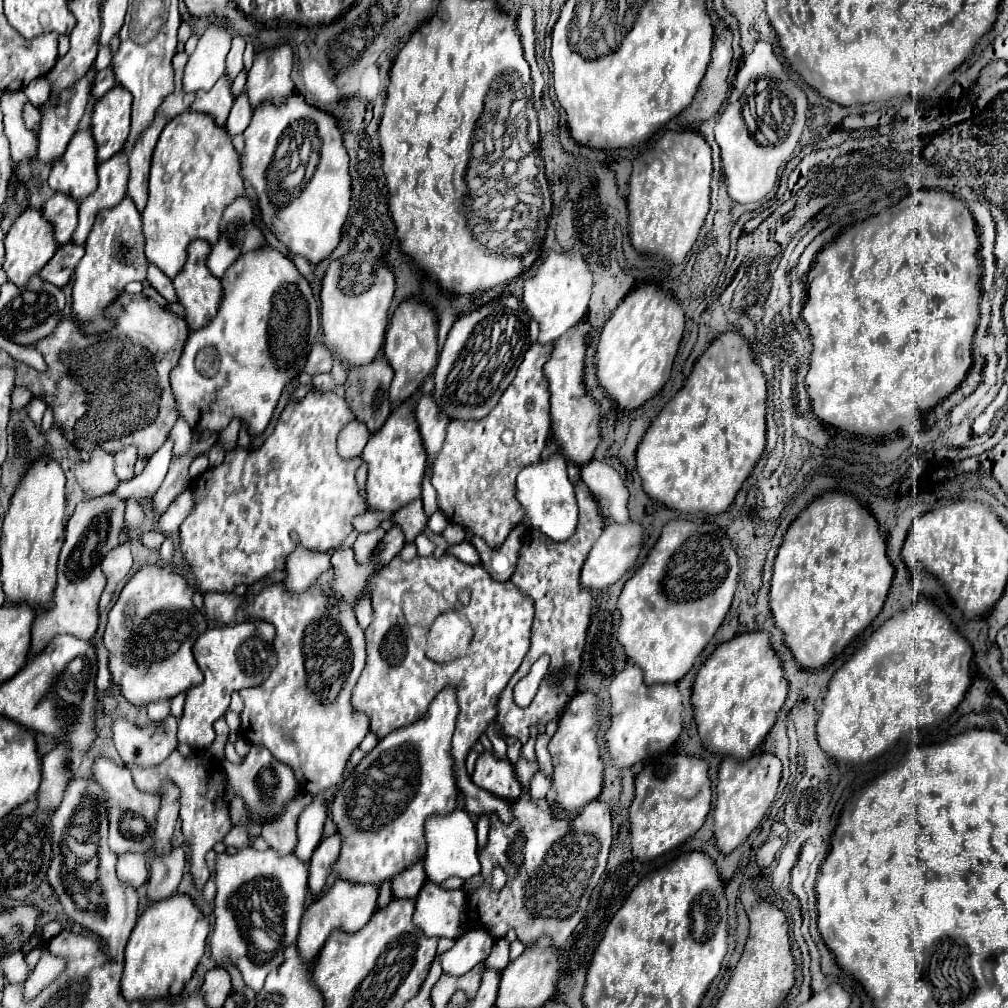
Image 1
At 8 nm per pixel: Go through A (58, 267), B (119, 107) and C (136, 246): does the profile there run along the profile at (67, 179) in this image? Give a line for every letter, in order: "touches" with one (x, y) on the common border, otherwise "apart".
A: apart
B: touches (95, 143)
C: apart

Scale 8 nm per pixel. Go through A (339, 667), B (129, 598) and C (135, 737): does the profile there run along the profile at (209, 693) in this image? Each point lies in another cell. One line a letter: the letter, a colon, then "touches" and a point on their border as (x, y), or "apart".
A: touches (274, 648)
B: touches (196, 661)
C: touches (177, 730)

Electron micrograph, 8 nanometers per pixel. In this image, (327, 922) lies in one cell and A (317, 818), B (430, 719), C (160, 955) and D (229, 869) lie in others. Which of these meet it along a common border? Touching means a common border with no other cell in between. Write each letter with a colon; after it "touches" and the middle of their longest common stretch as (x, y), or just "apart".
A: apart
B: touches (357, 882)
C: apart
D: touches (300, 921)

